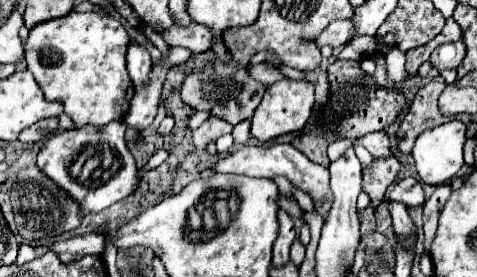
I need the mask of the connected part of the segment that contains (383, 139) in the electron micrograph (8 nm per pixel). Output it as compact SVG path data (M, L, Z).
M383 130L379 132L373 132L373 134L365 134L361 138L357 138L355 144L361 144L365 146L373 156L377 158L385 158L385 156L391 156L391 150L389 150L389 138Z

